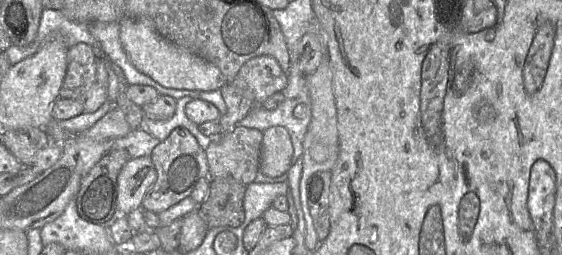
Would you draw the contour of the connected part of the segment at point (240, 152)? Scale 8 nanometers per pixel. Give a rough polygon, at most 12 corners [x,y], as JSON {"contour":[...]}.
{"contour":[[236,126],[205,150],[209,179],[245,186],[260,171],[263,132]]}

